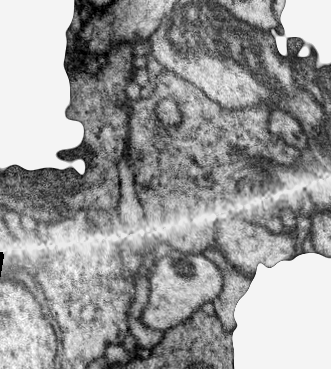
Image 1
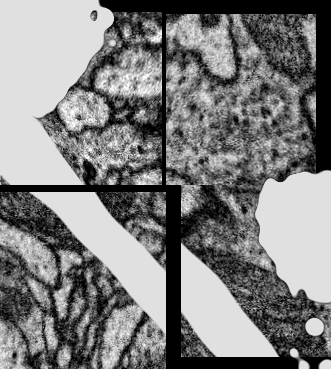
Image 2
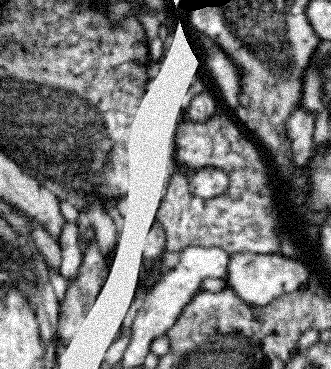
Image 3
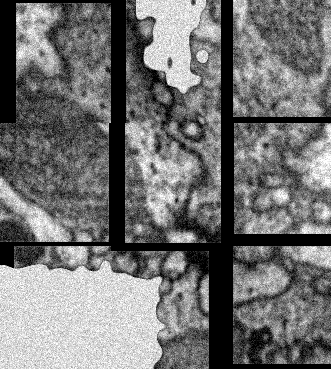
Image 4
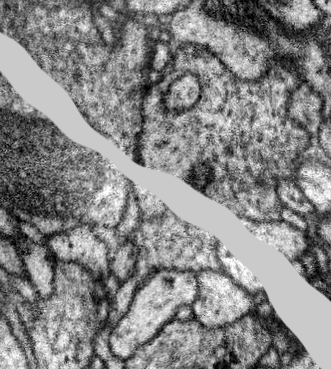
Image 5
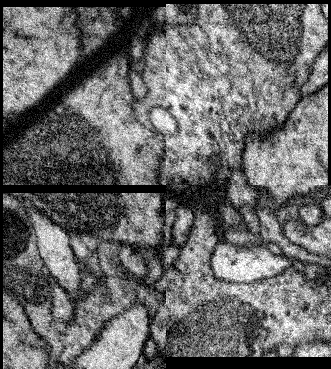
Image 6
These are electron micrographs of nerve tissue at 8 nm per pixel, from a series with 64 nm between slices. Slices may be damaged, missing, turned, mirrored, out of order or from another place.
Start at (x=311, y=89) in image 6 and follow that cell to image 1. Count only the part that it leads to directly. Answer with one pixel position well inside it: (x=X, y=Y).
(x=288, y=129)

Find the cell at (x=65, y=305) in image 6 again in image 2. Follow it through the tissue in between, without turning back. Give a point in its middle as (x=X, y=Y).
(x=42, y=293)

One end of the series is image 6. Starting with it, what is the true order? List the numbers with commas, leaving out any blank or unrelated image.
6, 4, 2, 3, 5, 1

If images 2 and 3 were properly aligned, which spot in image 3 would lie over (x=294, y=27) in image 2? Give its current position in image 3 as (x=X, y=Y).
(x=292, y=29)

